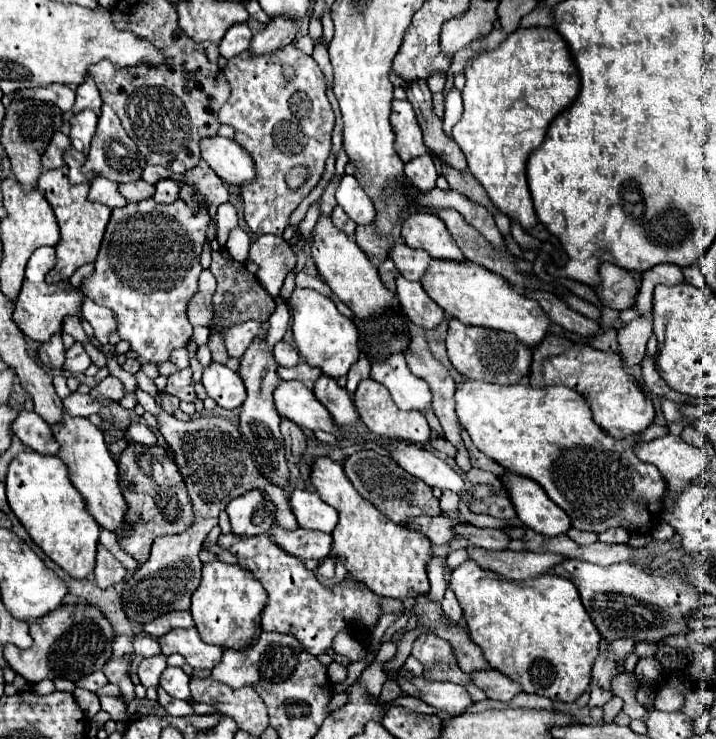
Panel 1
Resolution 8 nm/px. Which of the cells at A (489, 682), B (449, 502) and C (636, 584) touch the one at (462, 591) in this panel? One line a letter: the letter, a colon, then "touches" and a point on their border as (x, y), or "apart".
A: touches (509, 677)
B: apart
C: touches (580, 600)

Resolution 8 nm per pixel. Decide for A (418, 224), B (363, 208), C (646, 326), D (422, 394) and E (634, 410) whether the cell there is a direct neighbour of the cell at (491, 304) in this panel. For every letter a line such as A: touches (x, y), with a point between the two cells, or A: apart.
A: touches (451, 260)
B: apart
C: apart
D: apart
E: touches (541, 342)

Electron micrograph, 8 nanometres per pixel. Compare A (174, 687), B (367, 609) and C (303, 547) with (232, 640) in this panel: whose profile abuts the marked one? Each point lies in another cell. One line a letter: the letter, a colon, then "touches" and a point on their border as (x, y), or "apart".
A: apart
B: touches (264, 590)
C: apart

